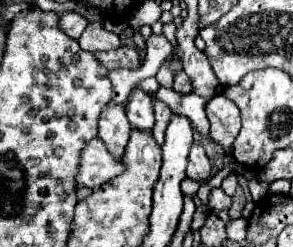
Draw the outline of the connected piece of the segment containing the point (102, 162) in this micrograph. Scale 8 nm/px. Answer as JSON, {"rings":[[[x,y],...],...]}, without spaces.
{"rings":[[[93,138],[87,144],[85,152],[81,154],[81,168],[77,174],[77,182],[97,190],[97,188],[101,188],[101,184],[111,180],[113,176],[119,176],[121,172],[125,172],[123,158],[113,156],[105,148],[103,140]]]}

